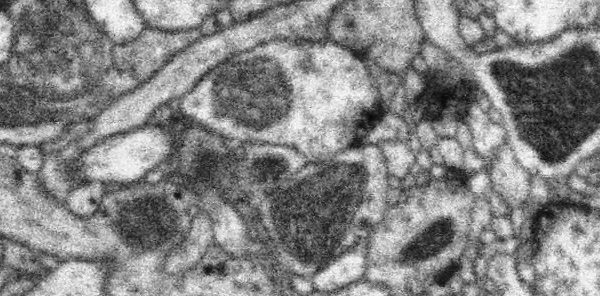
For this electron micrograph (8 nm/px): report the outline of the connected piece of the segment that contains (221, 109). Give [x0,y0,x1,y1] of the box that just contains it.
[180,38,384,164]

